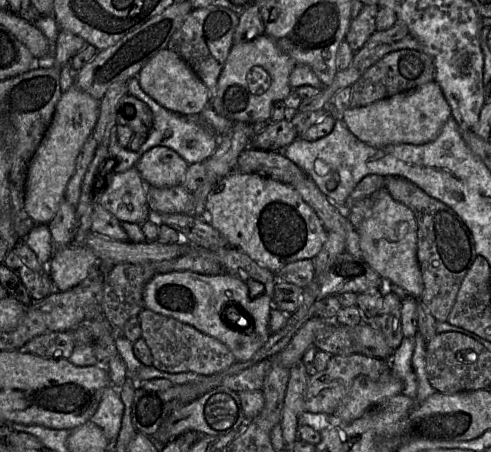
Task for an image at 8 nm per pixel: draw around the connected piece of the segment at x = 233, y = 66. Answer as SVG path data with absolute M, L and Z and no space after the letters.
M263 34L252 41L235 43L232 45L225 61L217 83L216 96L211 100L214 110L220 115L233 122L256 122L270 121L271 114L276 102L284 101L293 91L289 84L289 76L297 63L283 53L275 41Z

